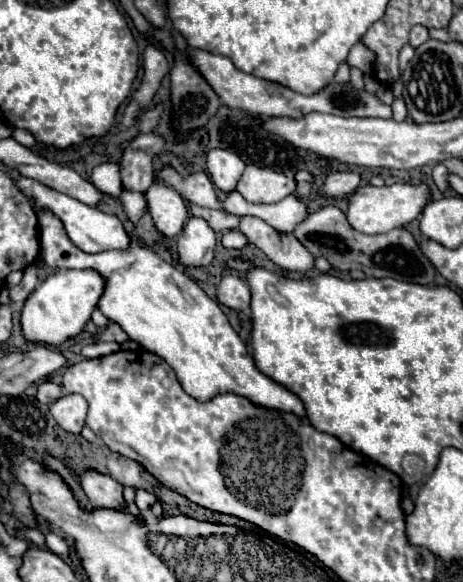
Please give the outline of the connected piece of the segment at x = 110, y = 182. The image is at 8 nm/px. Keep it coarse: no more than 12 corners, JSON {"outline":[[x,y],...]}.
{"outline":[[101,164],[91,172],[95,188],[119,194],[117,164]]}

